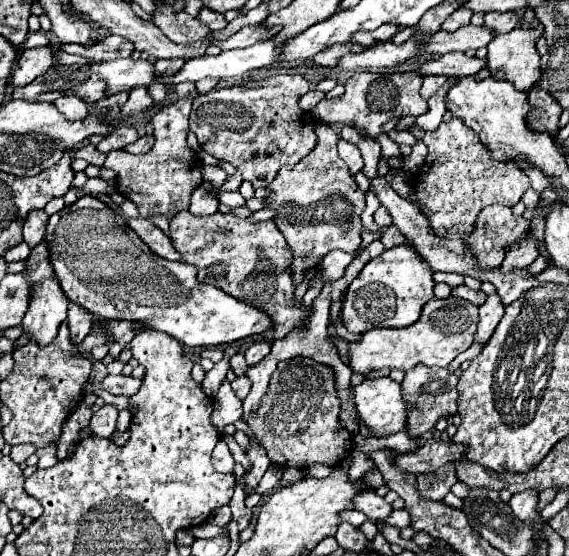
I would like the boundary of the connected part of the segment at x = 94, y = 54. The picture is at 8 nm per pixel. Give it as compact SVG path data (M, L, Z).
M108 35L104 41L100 41L92 47L82 47L82 45L76 45L76 43L64 43L64 45L60 45L60 49L66 51L66 53L76 53L76 55L82 55L82 57L88 57L88 59L100 59L100 61L102 59L130 57L130 53L134 51L134 47L118 35Z

